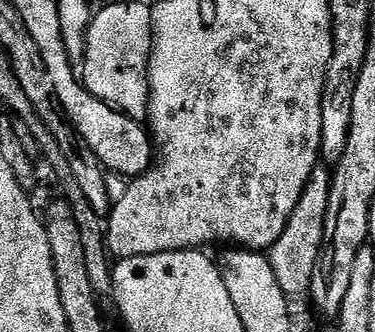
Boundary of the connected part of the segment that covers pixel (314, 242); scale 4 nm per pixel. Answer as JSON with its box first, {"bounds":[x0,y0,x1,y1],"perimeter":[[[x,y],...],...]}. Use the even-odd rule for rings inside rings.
{"bounds":[269,167,332,299],"perimeter":[[[320,167],[313,171],[311,181],[305,187],[293,215],[289,215],[285,223],[285,231],[281,231],[281,239],[277,239],[277,243],[269,250],[273,275],[277,275],[277,283],[281,283],[281,291],[291,299],[295,299],[298,293],[306,294],[310,290],[313,271],[317,267],[317,259],[323,249],[325,215],[329,211],[332,176],[325,169]]]}

